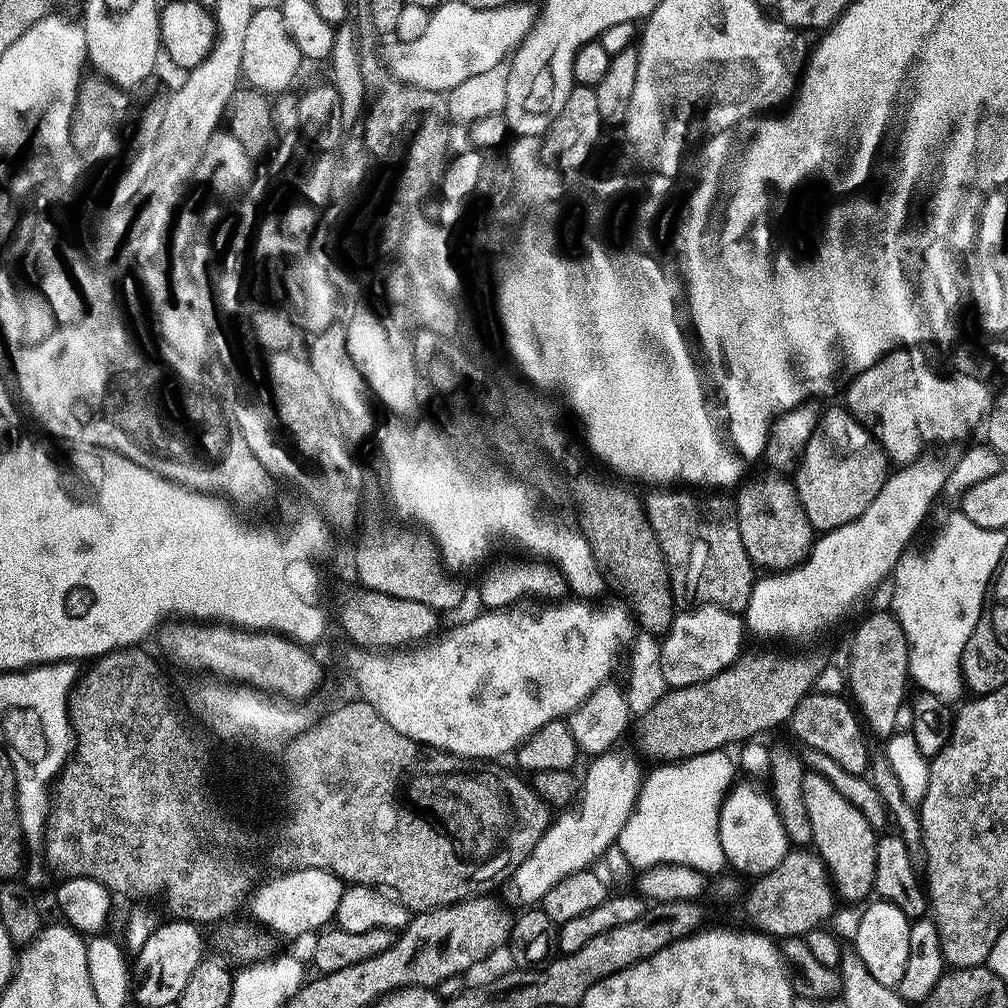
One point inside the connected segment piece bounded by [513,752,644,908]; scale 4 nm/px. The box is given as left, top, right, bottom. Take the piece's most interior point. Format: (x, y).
(611, 788)

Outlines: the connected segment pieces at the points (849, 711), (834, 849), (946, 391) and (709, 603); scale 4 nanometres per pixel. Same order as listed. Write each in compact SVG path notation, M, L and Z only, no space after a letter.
M807 696L794 710L790 721L790 729L804 743L805 749L812 749L826 754L834 762L838 762L847 773L867 777L870 772L870 755L863 725L857 711L844 696Z
M808 772L805 779L806 810L813 823L813 845L832 876L833 887L841 901L865 903L875 891L878 832L864 814L850 804L826 778Z
M924 346L893 352L847 389L848 411L864 422L876 420L877 426L880 427L878 438L893 465L905 466L915 463L928 452L927 448L931 444L956 444L959 440L966 439L979 424L981 427L987 421L994 407L994 392L992 396L991 390L984 385L987 383L979 375L951 372L936 352L939 351L929 350Z
M652 490L644 500L648 521L662 546L677 605L698 608L721 608L744 614L750 606L758 579L758 569L742 542L742 530L736 513L736 501L728 494L697 494L692 490Z

